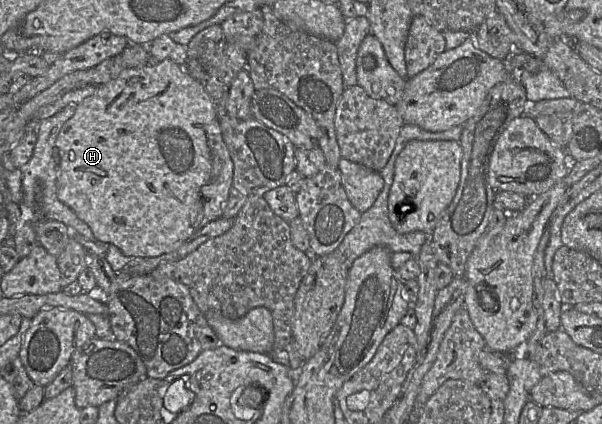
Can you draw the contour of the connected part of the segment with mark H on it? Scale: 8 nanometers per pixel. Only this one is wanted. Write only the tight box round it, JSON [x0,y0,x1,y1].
[56,59,233,257]

